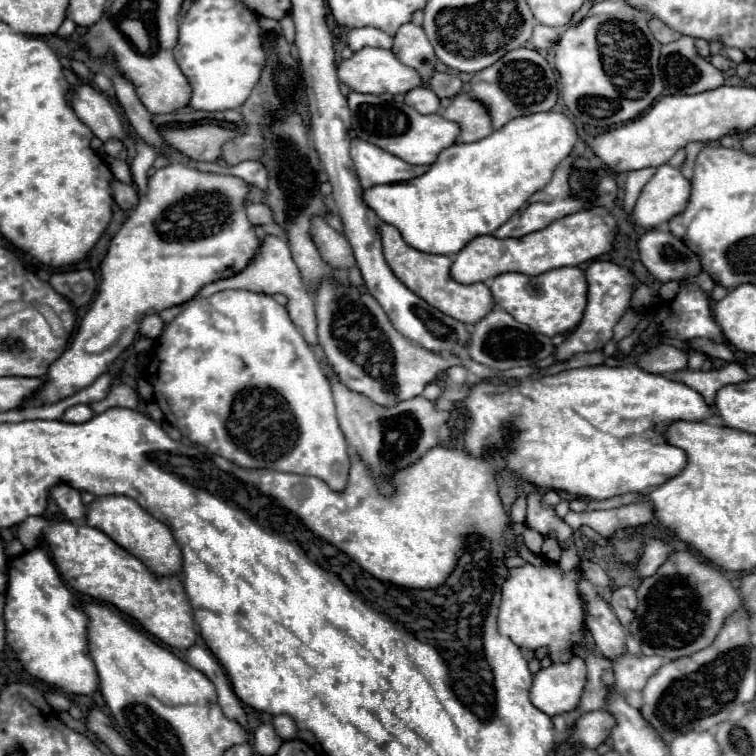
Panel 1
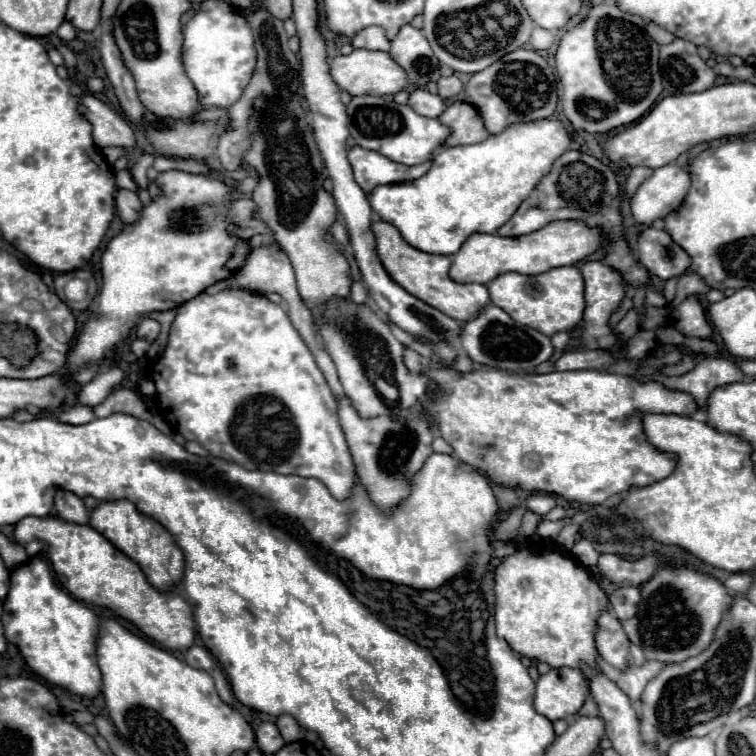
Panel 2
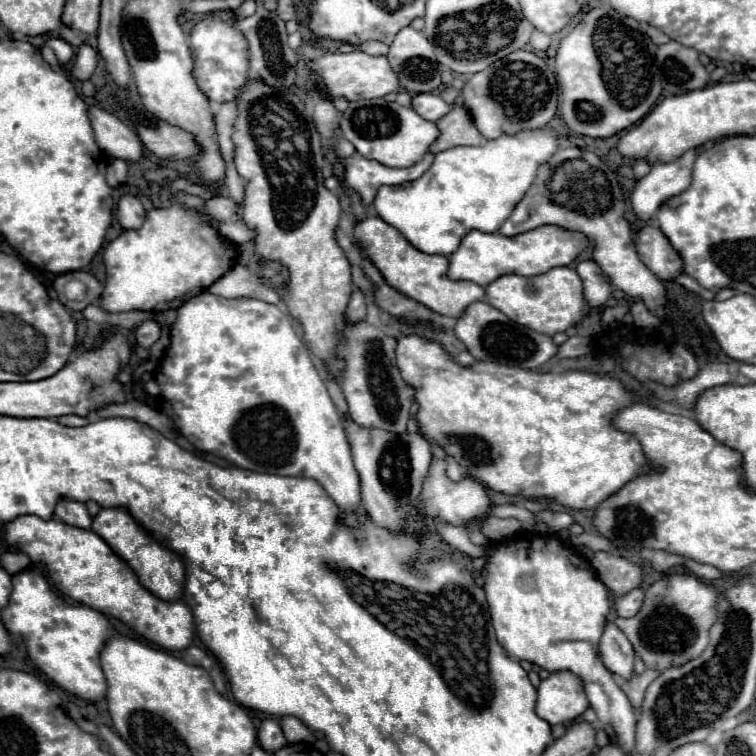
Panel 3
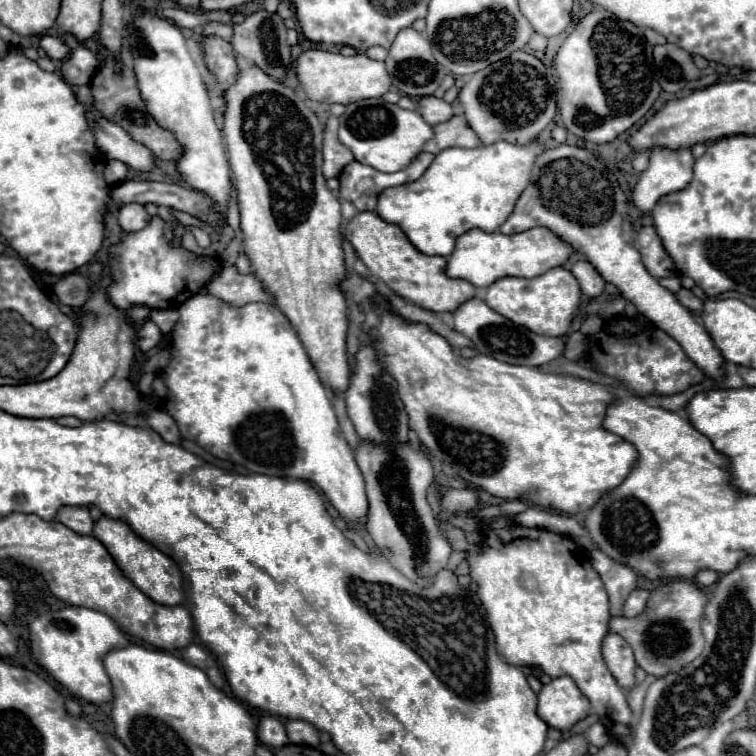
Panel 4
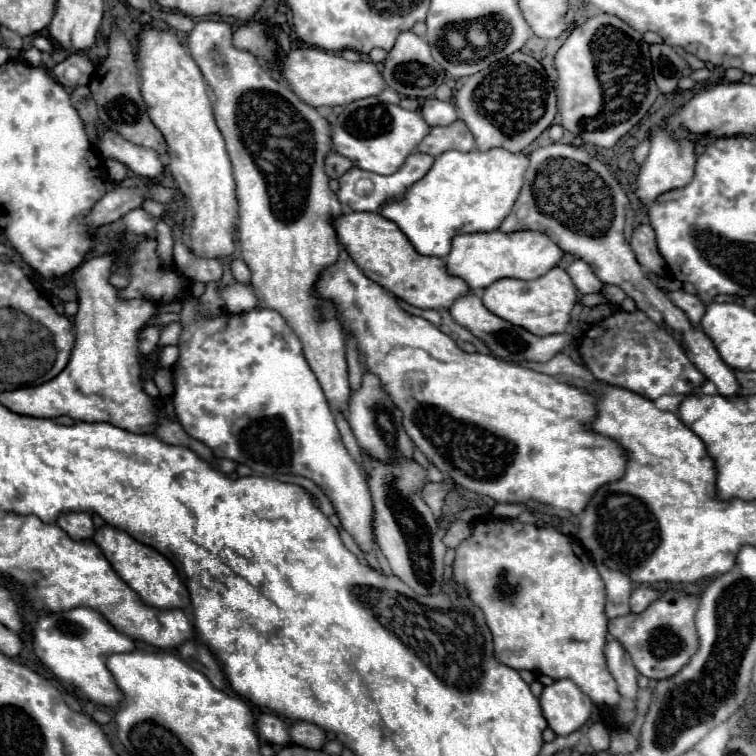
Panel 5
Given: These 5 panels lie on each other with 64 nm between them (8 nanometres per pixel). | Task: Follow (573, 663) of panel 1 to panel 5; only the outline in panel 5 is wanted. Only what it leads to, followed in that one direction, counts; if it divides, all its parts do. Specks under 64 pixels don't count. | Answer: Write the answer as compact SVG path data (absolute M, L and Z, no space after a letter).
M568 678L554 680L546 686L540 694L540 706L548 726L558 736L578 730L592 712L590 698L586 698L586 694L582 694L582 690L578 690L578 686Z

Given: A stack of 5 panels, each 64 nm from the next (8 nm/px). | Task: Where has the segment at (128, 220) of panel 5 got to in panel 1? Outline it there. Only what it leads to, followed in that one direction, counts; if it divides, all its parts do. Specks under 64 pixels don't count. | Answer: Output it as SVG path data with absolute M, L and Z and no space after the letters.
M116 178L110 182L110 190L112 190L112 196L116 200L116 204L120 208L126 208L126 210L132 210L136 204L138 204L138 192L132 184L124 184L124 182L118 182Z

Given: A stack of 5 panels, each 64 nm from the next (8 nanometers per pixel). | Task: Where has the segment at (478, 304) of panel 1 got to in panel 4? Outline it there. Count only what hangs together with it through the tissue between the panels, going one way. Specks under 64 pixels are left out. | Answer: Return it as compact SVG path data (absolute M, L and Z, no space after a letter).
M360 212L358 216L354 216L344 234L374 278L382 280L396 294L426 310L454 312L460 304L476 296L476 286L466 280L454 280L446 276L446 260L442 256L426 256L418 252L398 226L384 222L374 212Z

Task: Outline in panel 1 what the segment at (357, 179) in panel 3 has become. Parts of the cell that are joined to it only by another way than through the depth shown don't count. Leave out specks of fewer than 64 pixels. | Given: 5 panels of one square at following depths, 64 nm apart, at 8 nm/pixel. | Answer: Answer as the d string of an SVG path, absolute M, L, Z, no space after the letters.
M354 138L350 146L350 156L360 178L362 188L370 188L376 184L392 184L392 182L406 182L410 178L422 176L428 168L426 166L412 166L402 158L362 140Z

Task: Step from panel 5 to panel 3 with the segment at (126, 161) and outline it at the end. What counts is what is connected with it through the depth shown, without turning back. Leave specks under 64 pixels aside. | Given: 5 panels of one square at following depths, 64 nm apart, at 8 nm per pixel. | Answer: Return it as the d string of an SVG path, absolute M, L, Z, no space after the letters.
M90 106L88 114L94 128L94 140L100 150L114 158L132 162L142 158L142 144L128 124L102 106Z

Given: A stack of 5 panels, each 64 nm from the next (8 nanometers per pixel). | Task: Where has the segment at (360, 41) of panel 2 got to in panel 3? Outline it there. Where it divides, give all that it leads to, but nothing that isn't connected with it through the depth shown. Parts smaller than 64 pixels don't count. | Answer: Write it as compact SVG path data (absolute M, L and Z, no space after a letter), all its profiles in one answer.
M368 40L368 42L362 42L358 48L364 50L364 52L368 52L368 54L374 54L374 56L388 54L388 46L386 46L384 42L380 42L380 40Z

